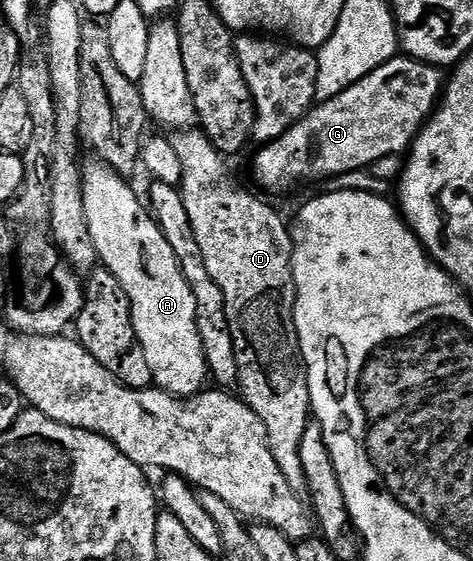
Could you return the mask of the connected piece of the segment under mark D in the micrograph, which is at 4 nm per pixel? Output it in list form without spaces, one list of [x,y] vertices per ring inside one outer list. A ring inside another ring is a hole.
[[[187,128],[175,131],[170,137],[174,150],[177,151],[178,158],[182,161],[183,178],[180,183],[181,196],[186,205],[186,212],[190,216],[191,228],[194,230],[195,241],[198,244],[199,253],[203,256],[203,261],[206,262],[206,270],[209,271],[211,278],[215,284],[222,290],[224,302],[224,319],[225,324],[231,332],[231,340],[234,342],[235,362],[237,371],[237,385],[240,384],[239,393],[244,403],[249,404],[254,412],[272,412],[274,420],[284,420],[282,424],[286,428],[307,428],[310,418],[311,404],[309,402],[308,383],[307,381],[300,381],[298,386],[298,370],[300,371],[300,352],[299,352],[299,338],[298,328],[300,324],[296,324],[297,314],[293,313],[292,309],[292,290],[293,284],[293,242],[292,233],[289,223],[266,202],[261,202],[260,199],[254,195],[238,189],[237,182],[228,175],[228,166],[225,162],[227,160],[225,155],[221,153],[212,143],[205,133],[198,128]]]

